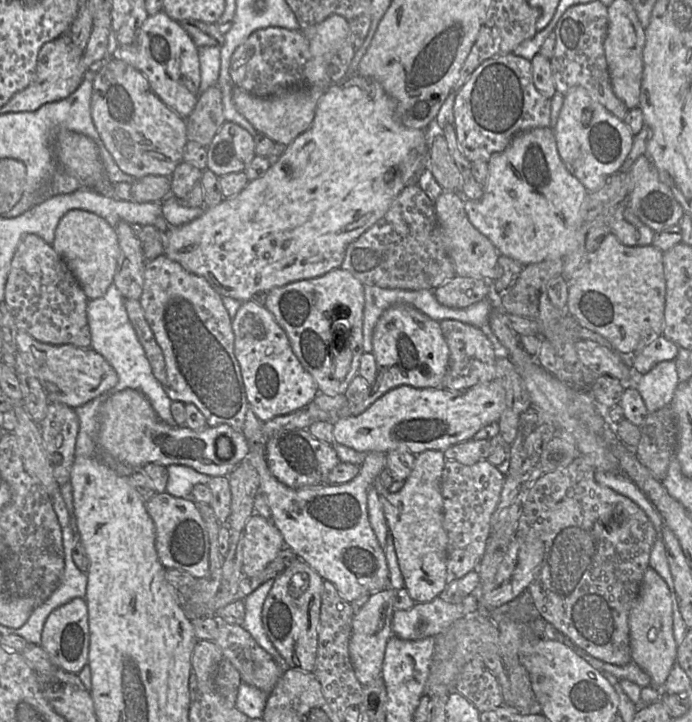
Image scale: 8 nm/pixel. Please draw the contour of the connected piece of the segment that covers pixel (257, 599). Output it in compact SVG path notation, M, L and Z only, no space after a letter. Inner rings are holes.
M274 579L267 580L243 600L245 617L241 626L249 632L255 642L273 658L283 671L286 671L289 668L269 640L262 623L263 604L273 586L273 581Z

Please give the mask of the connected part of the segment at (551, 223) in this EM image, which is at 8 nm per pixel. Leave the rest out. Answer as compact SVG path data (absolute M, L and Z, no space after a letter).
M550 127L535 128L516 136L502 152L488 161L488 181L479 200L470 200L455 191L464 203L471 224L496 247L500 255L510 257L524 266L546 260L564 258L574 248L574 241L585 223L585 201L588 191L561 160Z

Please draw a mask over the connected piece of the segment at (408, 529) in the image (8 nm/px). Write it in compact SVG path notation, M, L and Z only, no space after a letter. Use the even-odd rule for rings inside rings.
M426 450L416 455L413 470L398 492L389 493L379 477L374 483L383 504L388 531L393 537L404 588L415 603L432 601L440 596L448 585L448 536L443 527L443 497L440 490L445 462L443 451Z

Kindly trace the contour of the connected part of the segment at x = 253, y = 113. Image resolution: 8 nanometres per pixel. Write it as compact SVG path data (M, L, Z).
M296 87L284 90L267 97L254 96L247 91L233 88L233 101L237 110L259 132L272 139L275 143L285 146L291 144L295 138L311 126L318 101L325 90L320 88Z

